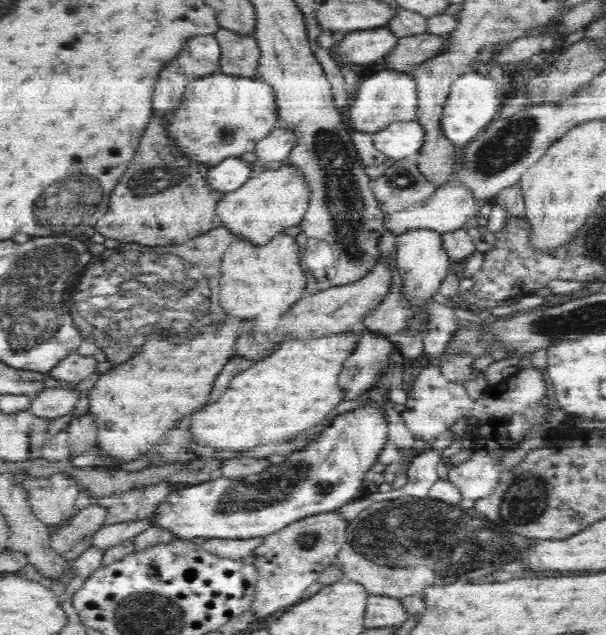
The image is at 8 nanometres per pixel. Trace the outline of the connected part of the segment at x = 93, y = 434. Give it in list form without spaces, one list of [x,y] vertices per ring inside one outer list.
[[[88,412],[73,418],[65,431],[67,433],[67,451],[69,451],[71,460],[97,445],[97,424],[93,422]]]

